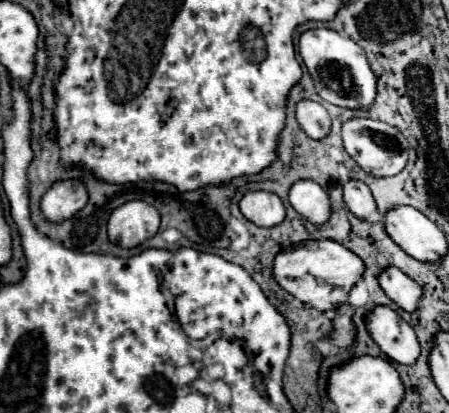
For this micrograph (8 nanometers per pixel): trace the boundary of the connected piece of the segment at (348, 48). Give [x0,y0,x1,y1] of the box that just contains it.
[300,28,376,108]

